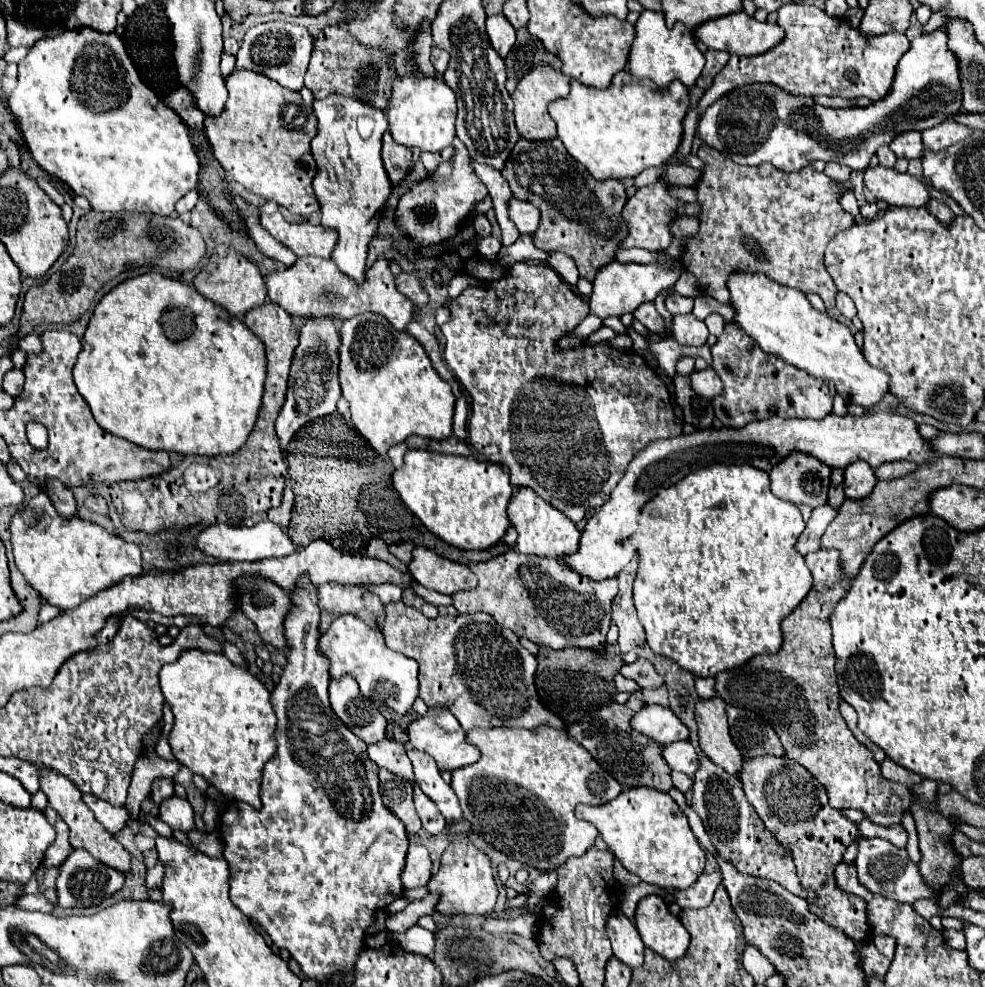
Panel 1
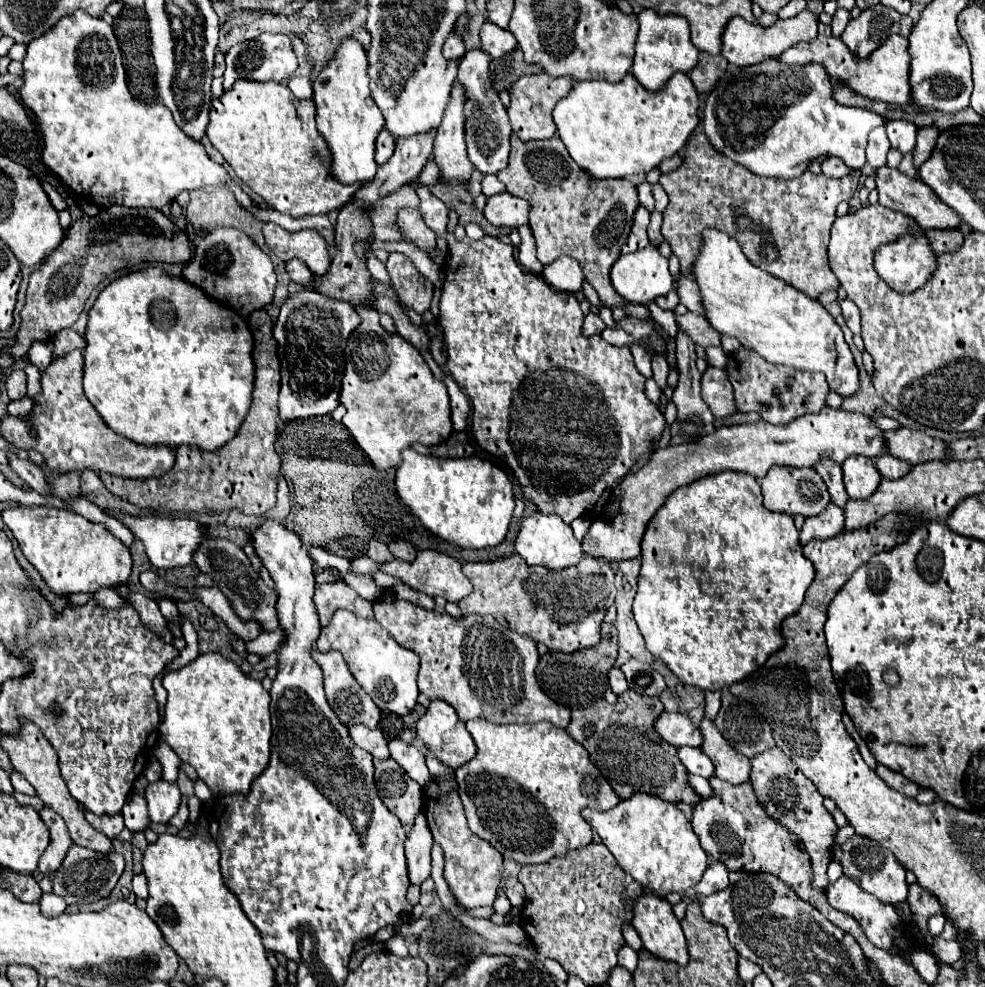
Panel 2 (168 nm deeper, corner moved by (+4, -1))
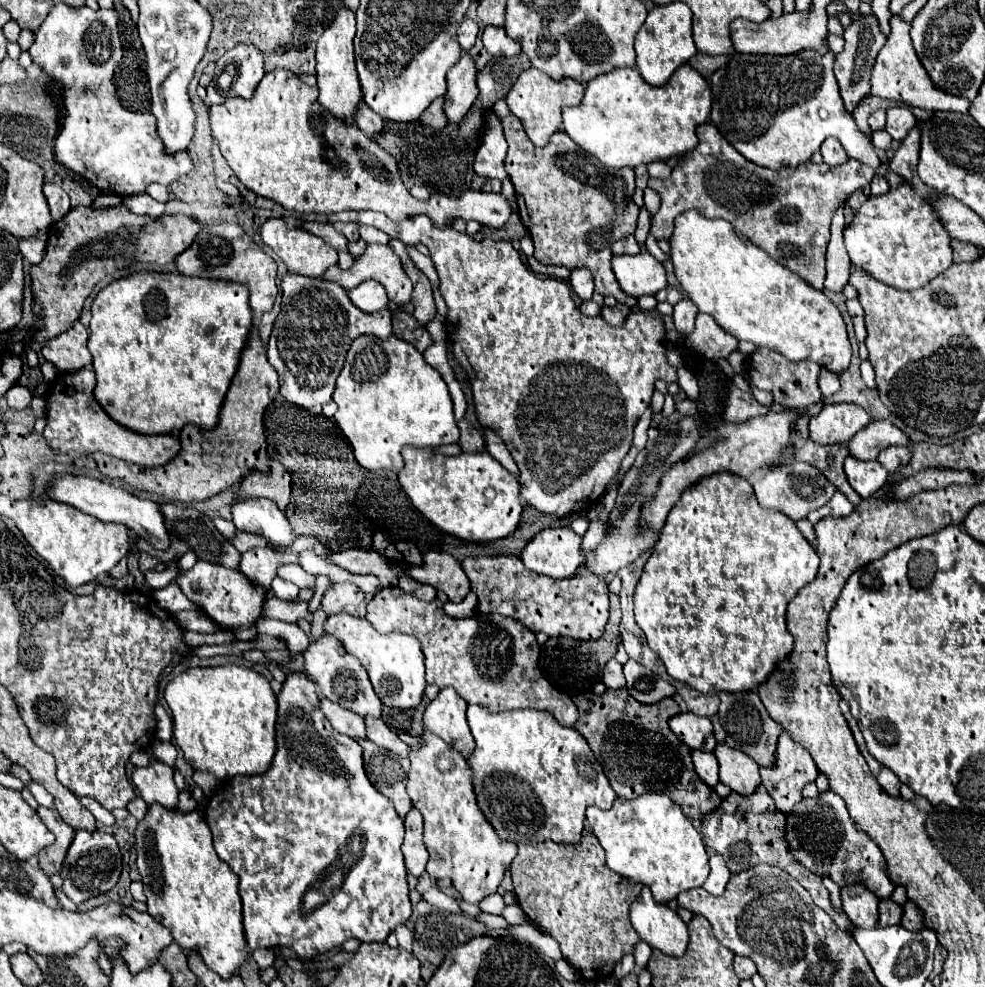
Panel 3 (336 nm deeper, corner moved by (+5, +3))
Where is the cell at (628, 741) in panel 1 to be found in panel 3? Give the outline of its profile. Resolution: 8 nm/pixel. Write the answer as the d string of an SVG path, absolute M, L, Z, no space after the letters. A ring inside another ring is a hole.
M626 689L606 691L602 695L586 691L574 695L572 699L580 711L574 729L588 741L618 797L636 799L644 793L664 793L674 803L678 803L690 819L702 819L702 815L714 811L718 803L722 803L714 789L702 783L694 773L692 749L686 747L686 743L682 743L668 727L668 721L680 713L680 707L674 699L662 699L654 705L642 705L636 703ZM620 695L626 695L622 707L628 713L614 709Z

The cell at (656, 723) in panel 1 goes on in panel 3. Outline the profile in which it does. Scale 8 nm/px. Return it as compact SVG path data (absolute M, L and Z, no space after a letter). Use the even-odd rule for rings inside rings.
M680 713L670 719L670 729L692 749L714 751L714 727L710 717L698 717L694 713Z

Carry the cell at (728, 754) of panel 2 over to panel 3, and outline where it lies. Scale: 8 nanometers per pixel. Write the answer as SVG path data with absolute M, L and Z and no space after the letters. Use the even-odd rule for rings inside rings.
M716 745L714 755L720 763L720 781L740 795L752 795L760 785L760 767L746 753Z

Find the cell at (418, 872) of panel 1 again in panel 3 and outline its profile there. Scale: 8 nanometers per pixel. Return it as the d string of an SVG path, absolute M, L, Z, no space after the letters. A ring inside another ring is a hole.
M410 809L410 813L404 817L404 843L402 843L402 853L404 853L404 863L408 873L414 877L420 877L426 869L428 863L428 851L422 843L422 815L418 809Z

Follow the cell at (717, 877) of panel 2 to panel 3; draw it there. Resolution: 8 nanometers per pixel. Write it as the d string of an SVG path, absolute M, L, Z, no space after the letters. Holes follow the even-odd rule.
M714 853L710 857L710 875L708 875L706 883L704 883L704 889L708 893L712 893L712 895L722 895L728 879L730 879L730 871L728 871L722 855Z

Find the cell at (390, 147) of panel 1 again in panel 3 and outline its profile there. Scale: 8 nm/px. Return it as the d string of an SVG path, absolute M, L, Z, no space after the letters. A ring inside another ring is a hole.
M364 103L358 105L358 115L354 115L354 121L356 125L368 135L368 137L374 137L382 131L384 127L384 121L380 115L376 115L374 111L370 111L370 107L366 107Z

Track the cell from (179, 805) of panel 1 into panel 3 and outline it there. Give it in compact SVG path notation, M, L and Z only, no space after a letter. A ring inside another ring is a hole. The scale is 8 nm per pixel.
M152 759L146 767L134 767L130 779L148 805L160 803L164 807L174 807L178 803L178 789L174 785L172 773L172 767Z

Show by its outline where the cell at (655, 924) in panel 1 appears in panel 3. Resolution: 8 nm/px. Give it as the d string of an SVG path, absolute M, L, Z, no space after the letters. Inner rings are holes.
M642 887L638 899L630 907L630 921L650 947L666 955L682 957L688 945L688 927L668 905L656 903L650 889Z

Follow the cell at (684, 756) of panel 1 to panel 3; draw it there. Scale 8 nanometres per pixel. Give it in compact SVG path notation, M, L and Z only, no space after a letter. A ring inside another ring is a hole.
M692 751L692 759L696 765L696 773L698 777L714 787L718 783L718 759L714 753L706 753L706 751Z

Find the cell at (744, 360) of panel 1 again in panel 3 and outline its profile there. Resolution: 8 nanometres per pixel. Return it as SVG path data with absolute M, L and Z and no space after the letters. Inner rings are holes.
M758 347L750 359L748 359L748 373L752 377L752 385L758 389L770 391L774 395L774 403L780 403L784 407L802 407L806 409L808 405L816 403L822 399L820 389L818 389L818 375L820 375L820 365L806 359L806 361L788 361L778 351L770 351L766 347Z

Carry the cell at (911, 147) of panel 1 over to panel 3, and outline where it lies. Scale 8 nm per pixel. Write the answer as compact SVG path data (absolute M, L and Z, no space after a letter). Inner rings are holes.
M892 107L888 109L886 117L886 131L892 135L892 139L902 141L904 135L916 125L916 117L908 107Z

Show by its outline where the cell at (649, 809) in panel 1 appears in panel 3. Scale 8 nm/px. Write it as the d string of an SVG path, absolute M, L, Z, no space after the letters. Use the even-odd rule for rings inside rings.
M644 793L632 801L616 799L608 811L588 807L586 819L606 851L606 867L630 881L650 887L658 903L668 903L686 889L702 887L708 879L708 855L702 835L664 793Z

